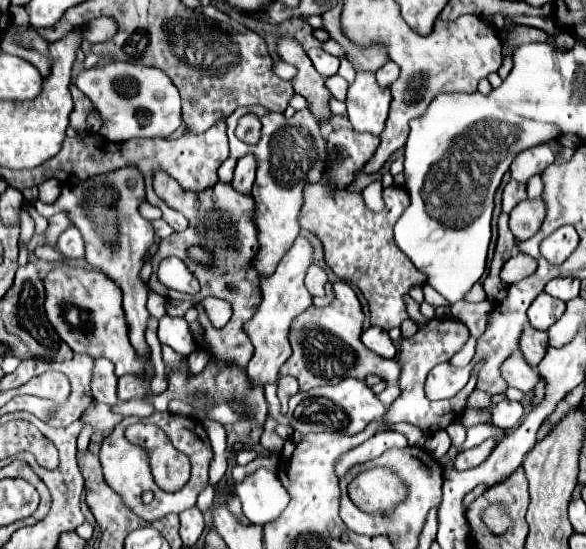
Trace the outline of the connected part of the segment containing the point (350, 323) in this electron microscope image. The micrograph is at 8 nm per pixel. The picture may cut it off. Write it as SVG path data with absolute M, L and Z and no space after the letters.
M337 281L333 289L335 301L331 305L321 309L309 307L291 323L289 341L293 347L293 355L281 367L281 375L295 377L299 381L301 391L307 391L317 385L337 385L347 377L365 379L369 373L379 375L387 383L397 383L401 365L395 359L389 361L375 355L359 339L363 325L363 309L355 291L345 281Z

